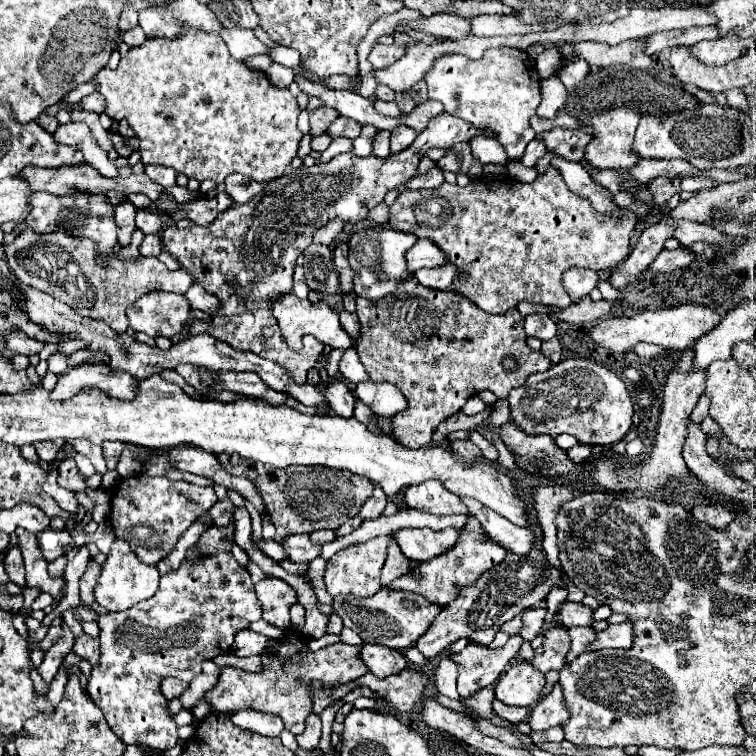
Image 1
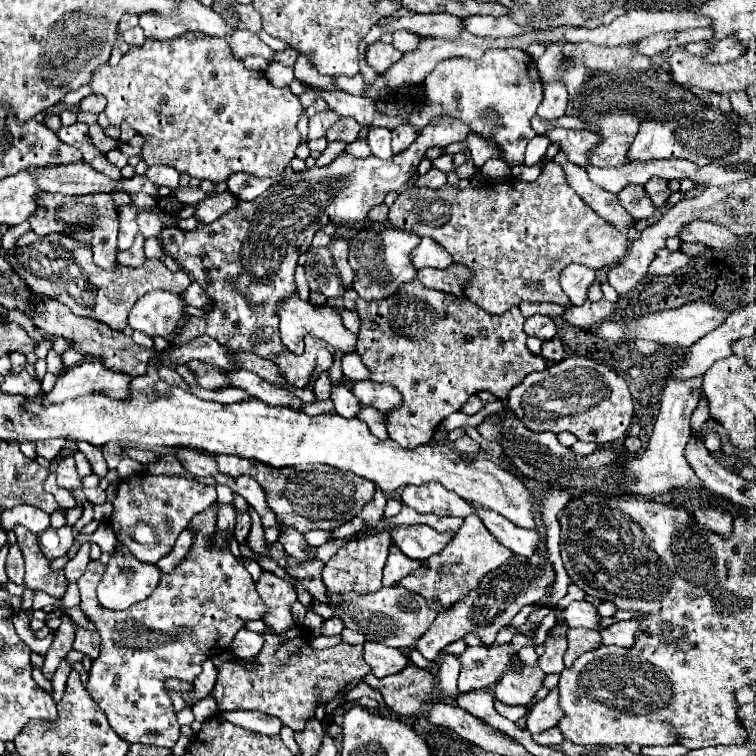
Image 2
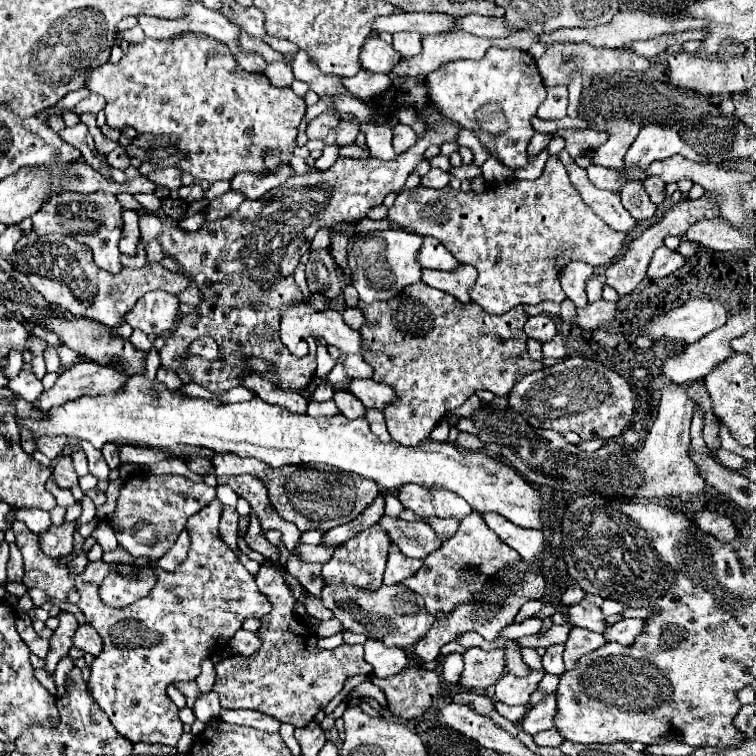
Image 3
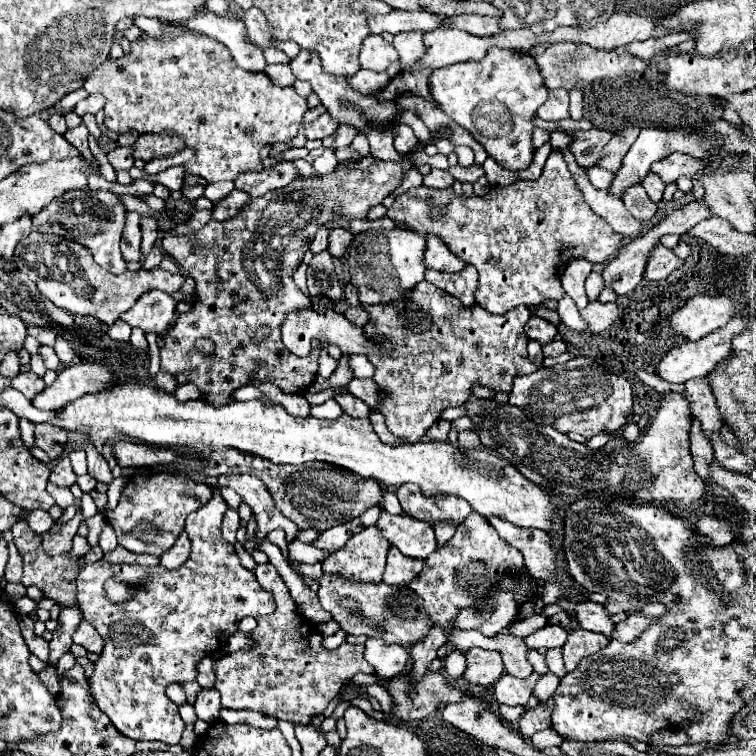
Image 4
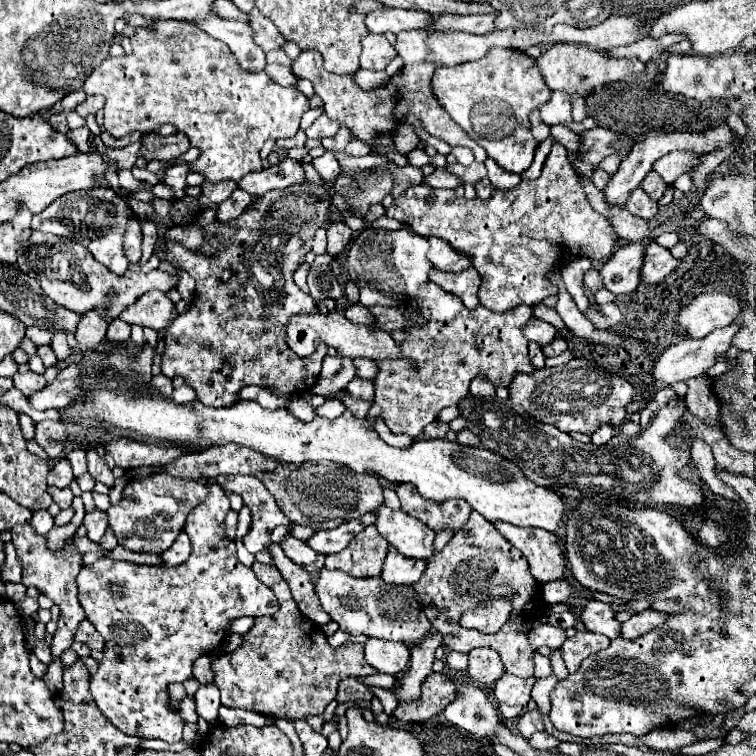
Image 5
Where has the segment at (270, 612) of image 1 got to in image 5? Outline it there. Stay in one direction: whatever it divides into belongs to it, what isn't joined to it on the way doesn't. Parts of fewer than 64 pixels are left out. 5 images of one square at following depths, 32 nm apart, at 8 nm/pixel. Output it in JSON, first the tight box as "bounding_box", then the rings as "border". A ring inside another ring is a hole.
{"bounding_box":[212,562,376,722],"border":[[[256,562],[256,578],[274,590],[280,608],[272,616],[256,618],[254,628],[244,636],[244,644],[238,650],[212,662],[216,686],[222,692],[222,706],[252,710],[290,722],[304,720],[310,714],[320,716],[324,712],[336,698],[342,678],[376,672],[376,668],[364,660],[364,644],[346,641],[338,648],[326,644],[322,630],[308,622],[296,608],[290,588],[276,566]],[[304,624],[308,624],[310,630],[304,630]]]}

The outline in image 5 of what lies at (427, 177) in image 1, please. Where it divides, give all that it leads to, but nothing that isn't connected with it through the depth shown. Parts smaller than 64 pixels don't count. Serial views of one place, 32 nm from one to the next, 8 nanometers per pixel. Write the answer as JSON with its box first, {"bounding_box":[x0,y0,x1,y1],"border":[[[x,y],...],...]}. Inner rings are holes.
{"bounding_box":[424,170,464,188],"border":[[[434,170],[430,176],[424,176],[424,184],[432,188],[456,188],[458,184],[464,184],[464,182],[454,174],[450,174],[448,170]]]}

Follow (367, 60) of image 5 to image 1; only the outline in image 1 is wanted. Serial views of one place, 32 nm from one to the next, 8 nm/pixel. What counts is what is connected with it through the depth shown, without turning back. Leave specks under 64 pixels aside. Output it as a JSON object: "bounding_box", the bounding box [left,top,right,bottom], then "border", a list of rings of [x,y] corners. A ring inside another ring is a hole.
{"bounding_box":[370,44,406,70],"border":[[[376,44],[370,52],[370,64],[374,70],[380,70],[380,68],[386,68],[388,64],[394,64],[398,58],[402,58],[406,54],[404,46],[396,46],[396,44],[390,44],[390,46],[382,46],[382,44]]]}

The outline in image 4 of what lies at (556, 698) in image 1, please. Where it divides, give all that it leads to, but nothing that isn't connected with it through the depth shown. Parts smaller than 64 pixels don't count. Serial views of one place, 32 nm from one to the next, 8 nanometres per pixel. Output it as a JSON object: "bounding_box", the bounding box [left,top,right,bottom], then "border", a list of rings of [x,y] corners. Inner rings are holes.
{"bounding_box":[518,698,554,736],"border":[[[548,698],[546,704],[538,704],[534,710],[528,710],[520,720],[518,720],[518,728],[524,736],[532,736],[538,730],[546,730],[552,726],[550,722],[550,714],[554,710],[554,700]]]}

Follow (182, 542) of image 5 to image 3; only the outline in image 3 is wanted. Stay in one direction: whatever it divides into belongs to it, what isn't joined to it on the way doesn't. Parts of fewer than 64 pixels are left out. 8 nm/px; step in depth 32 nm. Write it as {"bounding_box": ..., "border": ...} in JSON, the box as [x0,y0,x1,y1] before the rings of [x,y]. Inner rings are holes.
{"bounding_box":[156,530,190,572],"border":[[[184,530],[184,532],[178,536],[176,544],[172,546],[172,550],[170,550],[168,554],[164,554],[164,556],[156,562],[156,566],[158,566],[158,568],[164,568],[166,572],[172,572],[172,570],[186,558],[188,548],[190,548],[190,536],[188,536],[188,532]]]}

